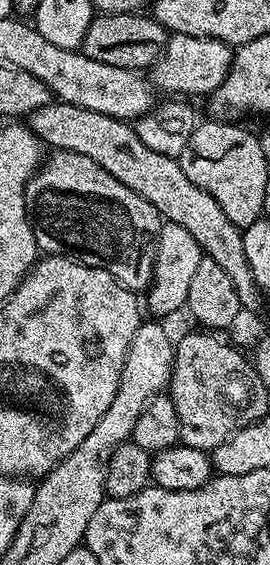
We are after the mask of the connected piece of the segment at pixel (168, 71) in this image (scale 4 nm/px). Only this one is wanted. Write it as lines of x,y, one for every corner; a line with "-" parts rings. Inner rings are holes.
172,34
160,59
150,68
150,82
157,91
165,90
168,96
211,96
230,72
233,47
217,38
199,38
189,34

